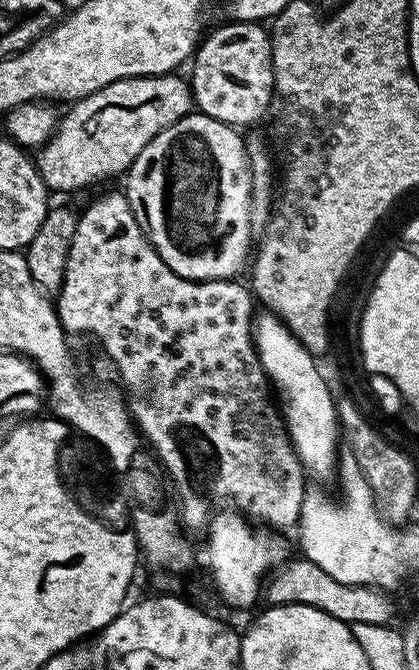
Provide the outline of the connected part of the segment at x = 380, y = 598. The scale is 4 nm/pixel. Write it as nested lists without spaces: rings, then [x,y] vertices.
[[[289,558],[267,577],[266,587],[262,592],[263,599],[269,605],[301,604],[314,606],[330,618],[338,618],[338,622],[351,626],[354,623],[365,623],[369,626],[386,627],[393,623],[396,616],[396,604],[383,588],[370,588],[367,584],[347,584],[330,578],[322,566],[314,566],[314,562],[303,558]]]

